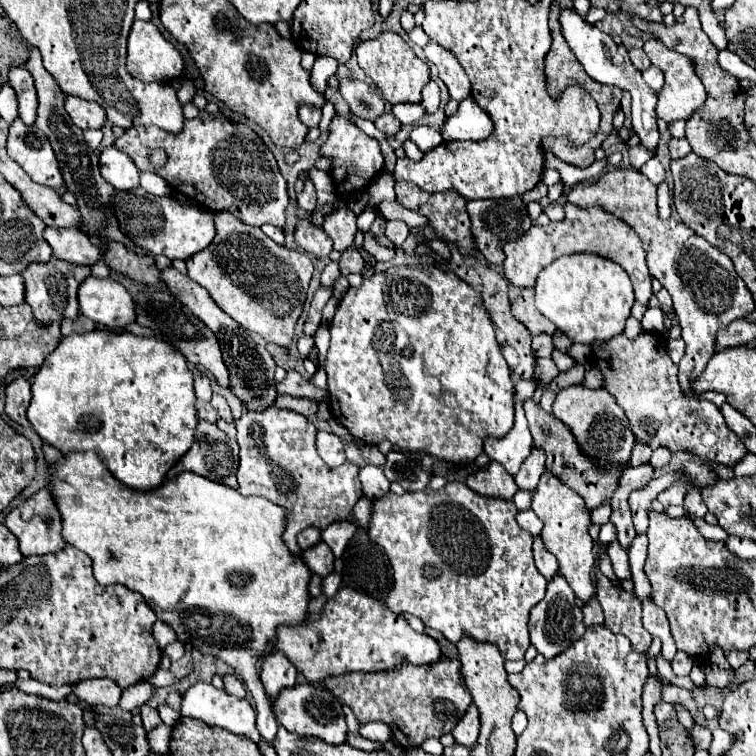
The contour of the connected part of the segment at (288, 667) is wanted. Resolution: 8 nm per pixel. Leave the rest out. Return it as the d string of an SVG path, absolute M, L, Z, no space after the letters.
M272 649L262 661L260 679L266 689L266 695L274 699L284 687L292 687L296 683L296 669L282 651Z

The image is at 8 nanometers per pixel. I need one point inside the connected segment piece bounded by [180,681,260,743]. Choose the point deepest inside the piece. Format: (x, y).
(202, 701)

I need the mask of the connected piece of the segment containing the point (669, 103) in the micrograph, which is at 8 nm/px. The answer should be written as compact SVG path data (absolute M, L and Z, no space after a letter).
M650 39L644 43L644 51L646 55L650 57L652 65L662 69L664 73L664 89L658 91L658 103L656 103L656 115L660 119L664 119L666 123L672 123L676 119L688 119L698 107L704 105L706 101L706 91L704 91L704 85L700 79L696 79L696 73L694 73L694 63L676 53L676 51L670 51L668 47L664 47L658 39Z

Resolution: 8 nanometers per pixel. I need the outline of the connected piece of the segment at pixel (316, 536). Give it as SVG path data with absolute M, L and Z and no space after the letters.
M314 527L302 529L302 533L298 533L296 541L298 541L298 547L300 547L302 551L306 551L306 549L310 549L312 545L316 545L316 543L320 541L320 531L314 529Z

